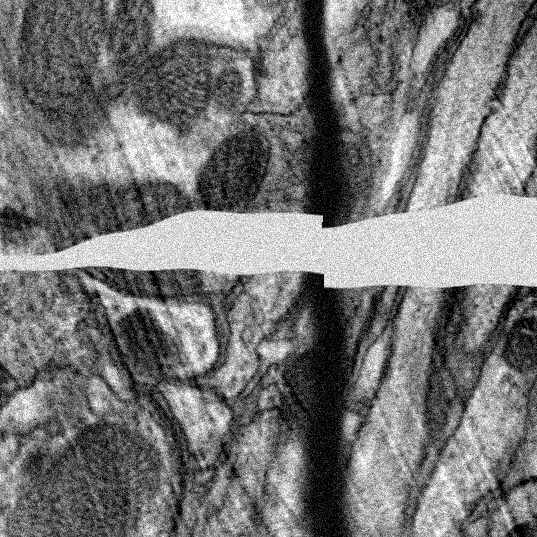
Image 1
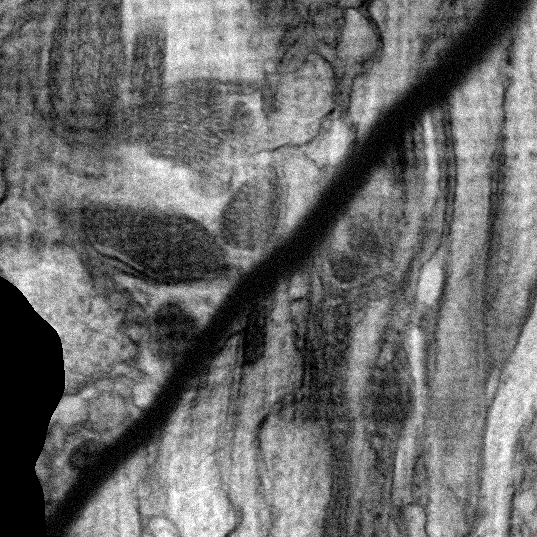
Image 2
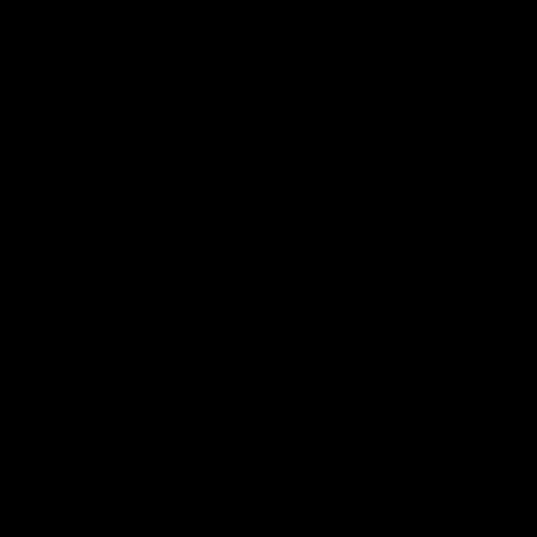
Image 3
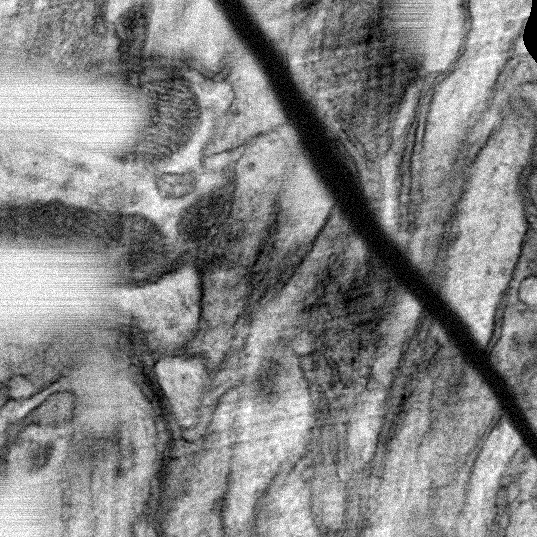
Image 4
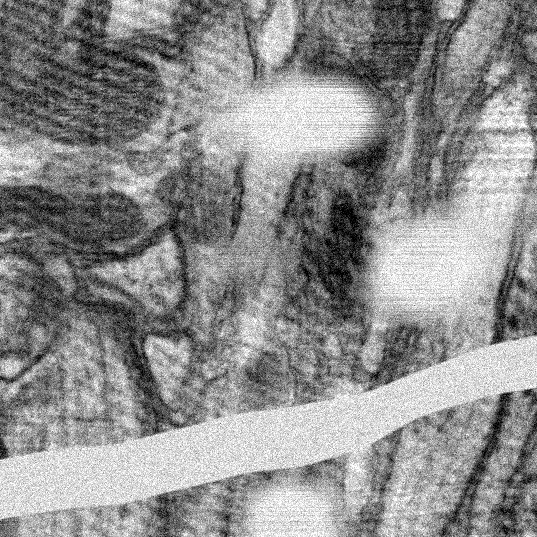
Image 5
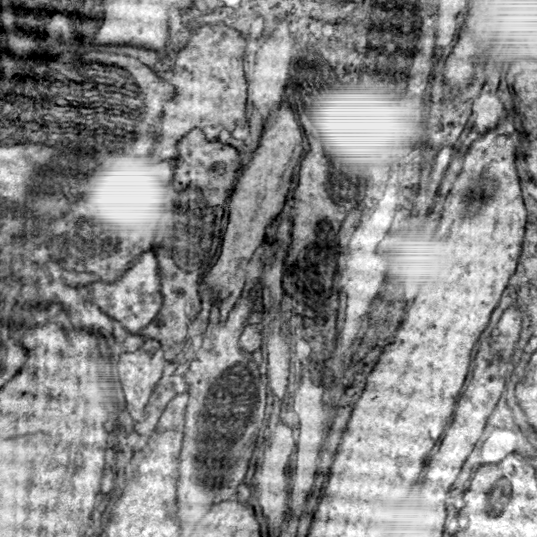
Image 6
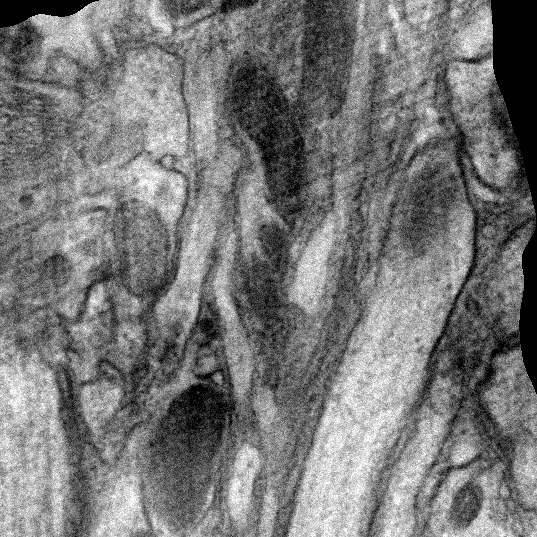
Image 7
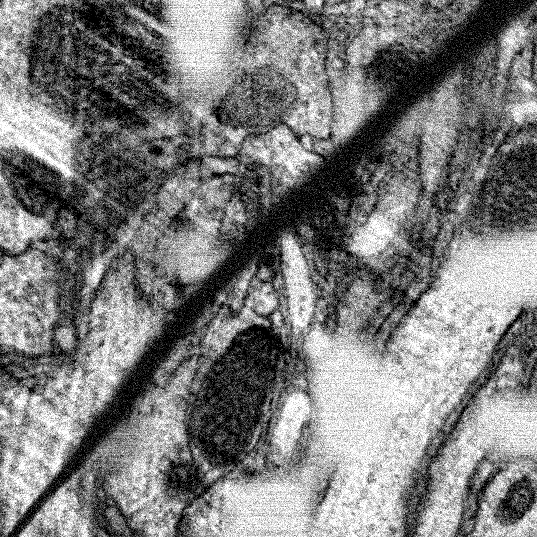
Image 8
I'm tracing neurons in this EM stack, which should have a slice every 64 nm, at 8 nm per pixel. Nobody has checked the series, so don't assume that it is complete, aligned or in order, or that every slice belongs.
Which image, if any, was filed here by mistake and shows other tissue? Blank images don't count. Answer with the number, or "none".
none

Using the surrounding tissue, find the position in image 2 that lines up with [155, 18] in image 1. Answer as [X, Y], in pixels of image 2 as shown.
[167, 68]

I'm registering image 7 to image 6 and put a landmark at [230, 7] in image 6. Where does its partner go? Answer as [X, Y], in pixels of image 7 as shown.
[165, 31]

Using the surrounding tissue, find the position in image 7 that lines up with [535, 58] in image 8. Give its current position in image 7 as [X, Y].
[438, 85]

